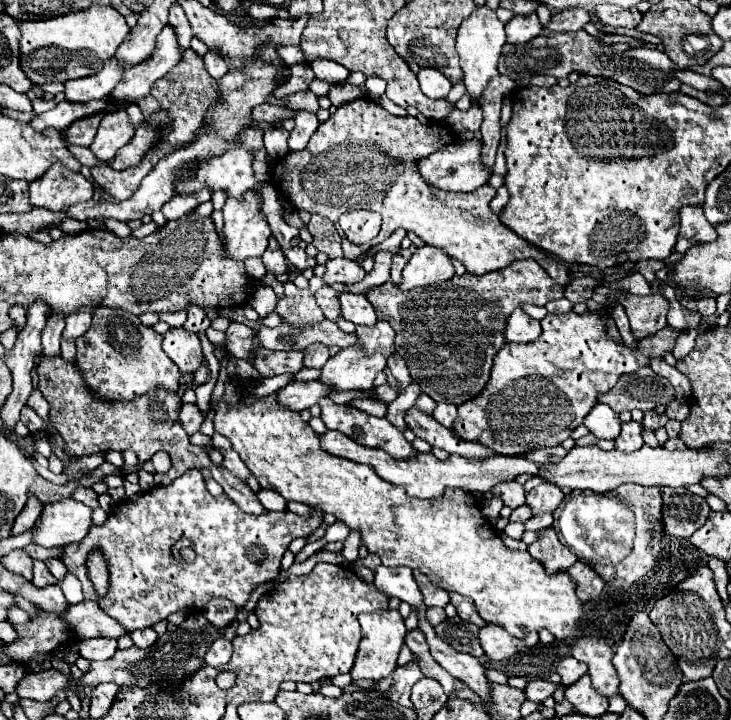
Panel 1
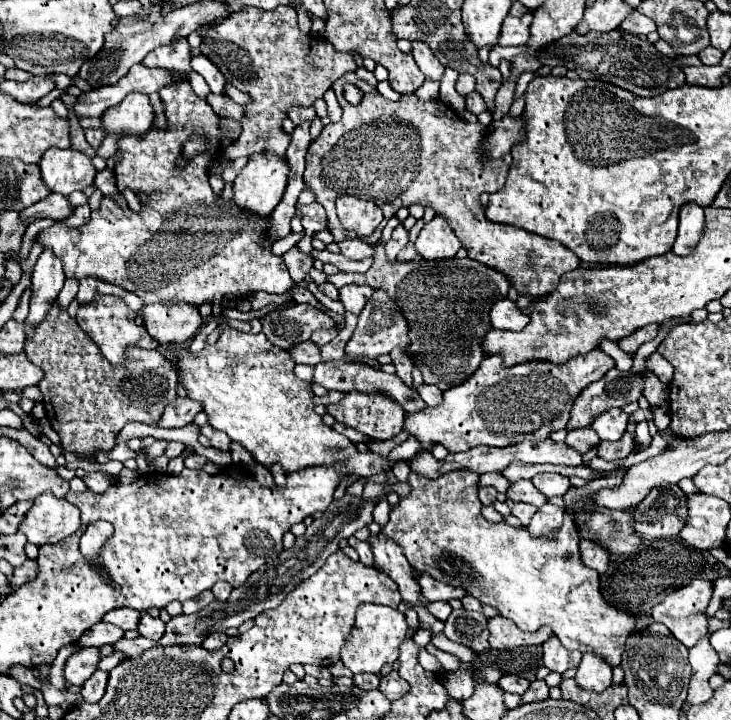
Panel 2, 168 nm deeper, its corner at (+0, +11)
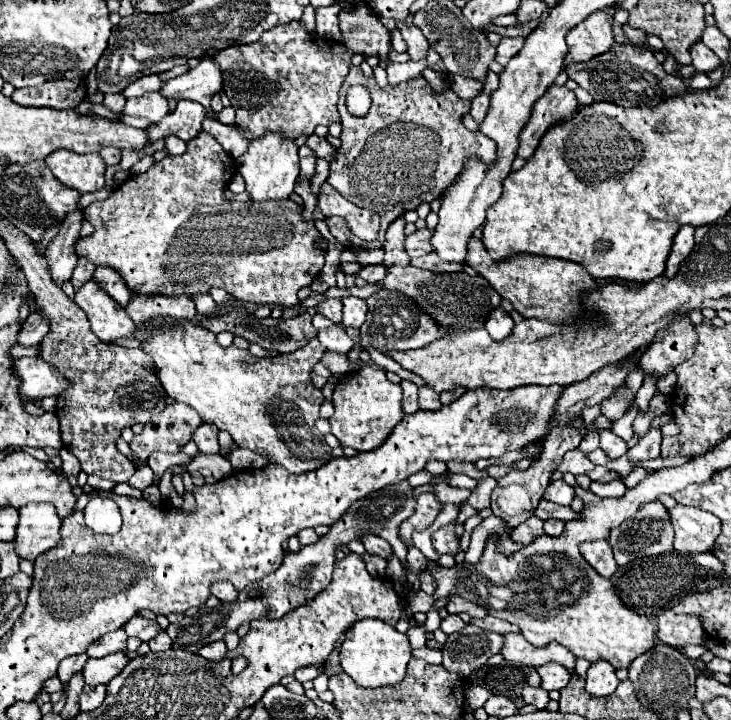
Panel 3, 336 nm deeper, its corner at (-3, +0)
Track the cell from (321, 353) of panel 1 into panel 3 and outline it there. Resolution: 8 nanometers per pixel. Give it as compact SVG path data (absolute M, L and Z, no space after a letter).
M335 324L335 326L331 326L331 328L319 330L319 332L317 332L317 338L319 338L319 342L321 342L327 350L339 352L339 354L347 354L347 352L355 346L355 342L347 336L347 332L345 332L345 328L343 328L341 324Z

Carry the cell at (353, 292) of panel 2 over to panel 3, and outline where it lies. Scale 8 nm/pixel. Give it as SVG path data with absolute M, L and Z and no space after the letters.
M343 298L343 326L345 328L359 328L365 322L367 304L361 298Z

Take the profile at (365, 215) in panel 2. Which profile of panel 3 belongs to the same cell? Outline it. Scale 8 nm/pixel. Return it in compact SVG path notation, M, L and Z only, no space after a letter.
M201 132L195 140L187 142L183 156L167 156L149 172L131 176L107 200L93 202L87 208L87 220L95 226L95 234L77 242L77 254L91 260L95 266L107 264L115 268L127 282L131 292L163 294L163 296L195 296L211 288L223 288L233 298L253 304L279 304L285 308L297 306L297 290L311 286L315 276L325 266L325 250L321 248L321 234L315 228L317 220L339 216L347 220L352 234L372 242L379 232L379 216L373 210L359 208L335 192L331 184L323 184L317 196L313 218L305 220L303 208L293 200L267 200L267 202L237 202L225 196L225 188L233 176L237 162L229 156L219 142Z

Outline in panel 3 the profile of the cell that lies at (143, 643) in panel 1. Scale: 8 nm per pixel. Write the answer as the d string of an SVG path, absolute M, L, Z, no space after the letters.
M159 632L159 636L155 636L153 640L149 640L149 646L153 652L161 652L161 650L169 650L173 644L173 640L167 636L167 632Z

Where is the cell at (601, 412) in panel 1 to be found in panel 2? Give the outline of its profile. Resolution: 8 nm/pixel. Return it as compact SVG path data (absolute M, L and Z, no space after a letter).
M608 409L602 411L598 417L594 417L590 427L598 433L600 439L618 441L626 431L626 425L628 425L628 415L622 409Z

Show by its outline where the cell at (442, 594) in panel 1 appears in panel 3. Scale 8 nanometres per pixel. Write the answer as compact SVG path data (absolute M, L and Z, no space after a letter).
M451 596L449 604L447 604L447 612L449 614L467 614L471 618L483 618L487 616L487 610L475 602L469 602L461 596Z

